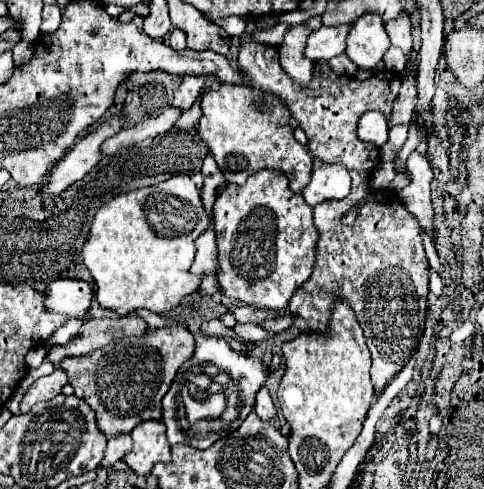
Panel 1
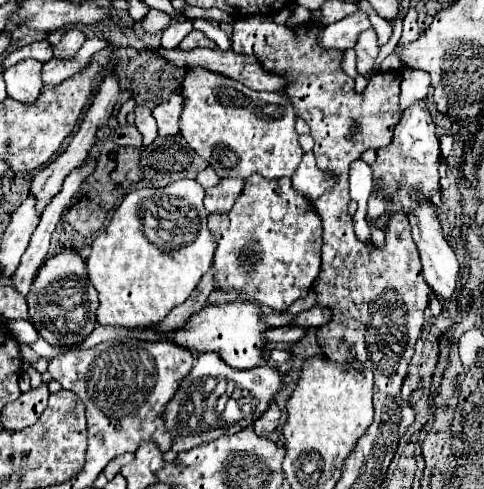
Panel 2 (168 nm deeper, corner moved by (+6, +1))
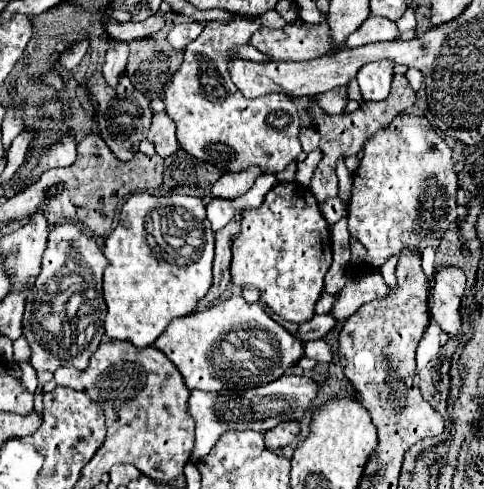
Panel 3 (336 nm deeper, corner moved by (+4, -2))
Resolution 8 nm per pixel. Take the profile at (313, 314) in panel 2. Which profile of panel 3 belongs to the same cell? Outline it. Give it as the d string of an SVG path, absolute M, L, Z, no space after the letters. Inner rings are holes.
M377 271L353 277L351 281L347 281L345 287L347 289L343 289L337 295L335 305L329 311L329 315L339 323L343 323L351 313L355 313L355 309L359 309L361 303L367 303L367 301L373 301L377 297L383 297L385 291L387 291L385 281L383 281L381 273L377 273Z

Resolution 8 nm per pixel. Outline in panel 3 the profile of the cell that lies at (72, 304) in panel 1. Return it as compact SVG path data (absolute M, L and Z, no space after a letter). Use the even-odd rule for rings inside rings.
M63 223L55 225L49 233L47 249L43 253L43 267L35 281L35 289L27 295L23 329L33 349L29 363L37 371L55 371L61 365L85 369L89 357L103 341L103 317L105 301L101 289L101 277L107 259L103 257L95 239L79 225Z

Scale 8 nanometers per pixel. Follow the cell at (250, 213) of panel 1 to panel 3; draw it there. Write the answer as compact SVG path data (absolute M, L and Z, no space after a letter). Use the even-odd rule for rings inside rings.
M277 183L265 195L261 207L245 209L241 215L241 231L231 243L231 253L231 277L237 287L257 287L261 291L261 301L281 319L305 323L313 317L315 303L323 291L323 277L331 267L331 233L309 187L299 183Z

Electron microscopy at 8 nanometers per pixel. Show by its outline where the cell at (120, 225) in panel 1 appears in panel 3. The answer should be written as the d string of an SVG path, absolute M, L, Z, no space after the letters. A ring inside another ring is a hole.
M135 193L121 207L119 225L105 239L103 255L109 265L103 273L103 297L107 303L105 335L111 339L131 341L137 347L149 347L167 329L175 317L183 317L197 309L197 301L207 295L211 287L215 235L205 215L203 197L193 195L149 195Z

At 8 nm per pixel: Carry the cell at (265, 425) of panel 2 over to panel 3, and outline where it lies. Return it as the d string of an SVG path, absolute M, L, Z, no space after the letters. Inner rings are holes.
M285 421L285 423L281 423L275 429L269 429L265 433L265 447L267 449L285 447L297 433L299 433L299 423L297 421Z

